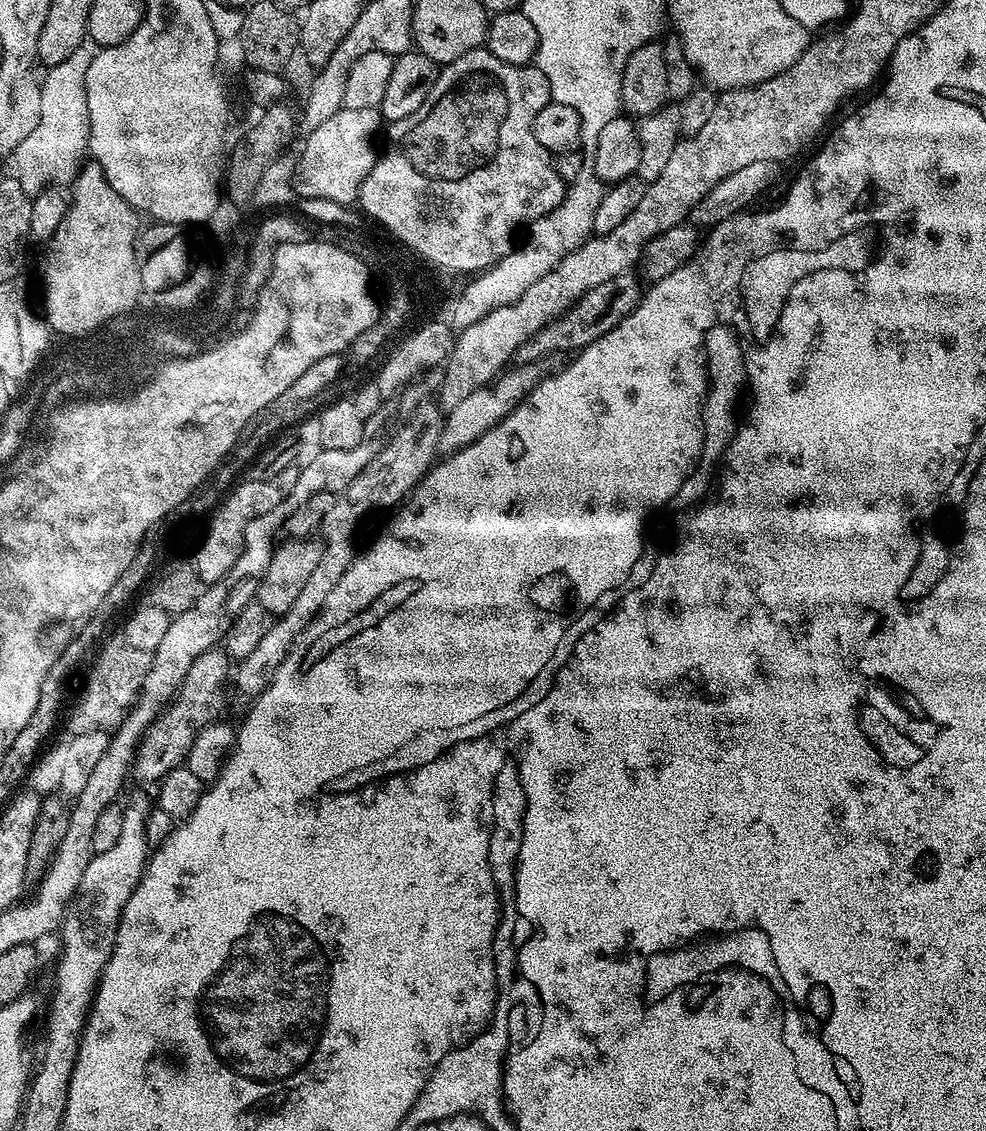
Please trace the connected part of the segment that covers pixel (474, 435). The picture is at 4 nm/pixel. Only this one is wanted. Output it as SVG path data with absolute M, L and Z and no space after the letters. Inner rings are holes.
M516 364L509 367L507 371L496 377L487 388L474 390L474 394L469 394L464 401L458 402L458 406L447 409L440 435L440 452L451 454L460 448L465 448L486 434L502 418L506 418L516 408L516 405L528 395L529 390L535 384L539 384L542 379L541 365L534 364Z

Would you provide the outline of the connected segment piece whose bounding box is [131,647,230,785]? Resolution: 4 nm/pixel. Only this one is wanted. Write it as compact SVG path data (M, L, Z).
M219 647L212 648L209 652L200 656L194 669L194 680L204 684L204 693L188 693L188 690L181 691L178 696L178 703L169 707L166 714L161 716L159 721L149 728L148 734L144 738L144 743L141 744L140 751L136 754L136 762L132 766L131 775L135 779L137 776L142 783L155 785L170 769L181 767L187 761L188 745L192 744L198 733L210 723L209 717L187 716L188 707L208 708L211 704L219 702L220 683L227 676L229 679L230 676L230 670L228 674L228 663L230 663L228 653Z

